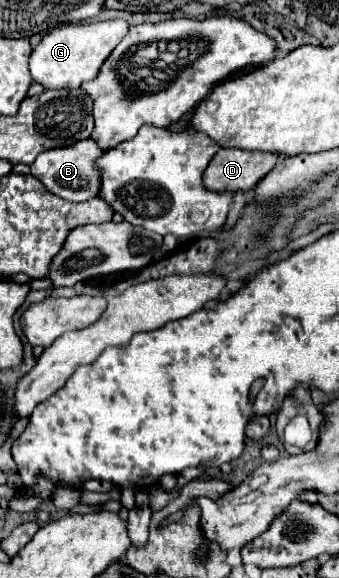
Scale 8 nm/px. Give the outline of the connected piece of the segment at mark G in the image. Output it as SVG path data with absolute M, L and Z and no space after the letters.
M124 19L60 25L34 47L30 55L30 73L34 81L46 89L78 89L84 81L92 81L92 77L100 73L100 65L104 65L112 49L128 35L128 29L130 25Z

